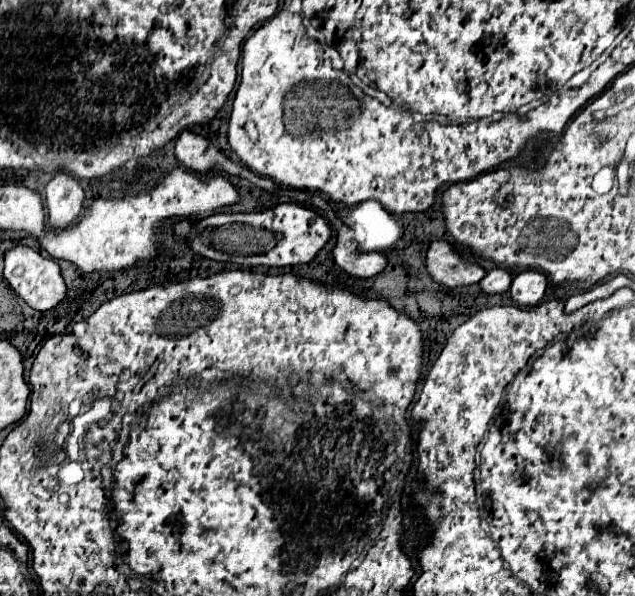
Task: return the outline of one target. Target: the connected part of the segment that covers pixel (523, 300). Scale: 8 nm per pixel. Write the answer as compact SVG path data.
M523 271L513 279L509 295L519 307L535 307L541 301L545 287L547 279L541 271Z

